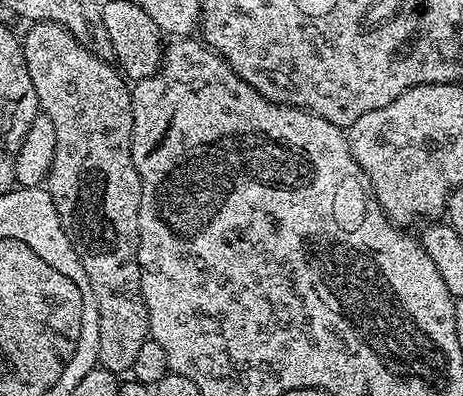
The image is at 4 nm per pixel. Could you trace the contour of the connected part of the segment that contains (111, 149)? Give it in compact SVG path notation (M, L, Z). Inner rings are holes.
M33 22L26 27L27 35L22 35L23 55L25 64L29 68L29 80L33 80L33 88L37 92L39 109L43 115L49 118L54 127L56 148L53 153L52 166L49 168L45 181L45 189L53 200L53 208L57 208L57 216L61 216L61 228L65 228L65 236L69 236L69 244L73 244L73 252L81 260L81 268L85 268L85 276L89 276L89 288L93 288L93 300L97 304L97 316L99 317L99 361L102 369L113 372L116 376L123 376L130 371L141 344L149 337L147 328L147 309L141 292L141 276L139 275L139 205L141 204L141 192L143 182L139 178L137 168L133 164L133 152L131 151L131 137L133 136L133 108L131 107L131 91L128 79L112 63L101 60L89 52L77 39L61 24L52 22Z

